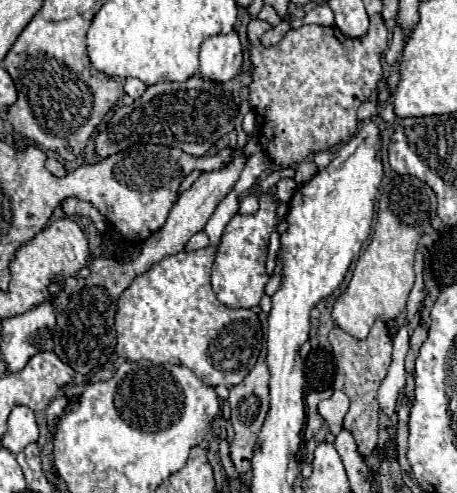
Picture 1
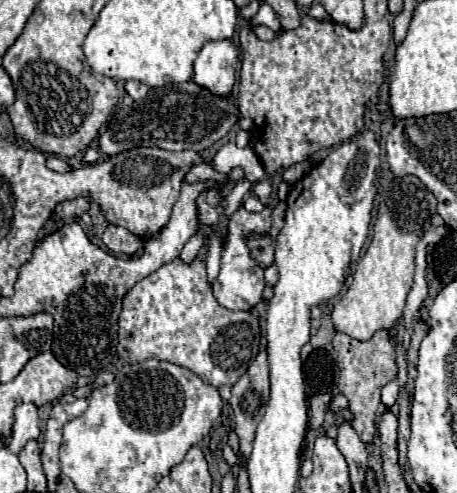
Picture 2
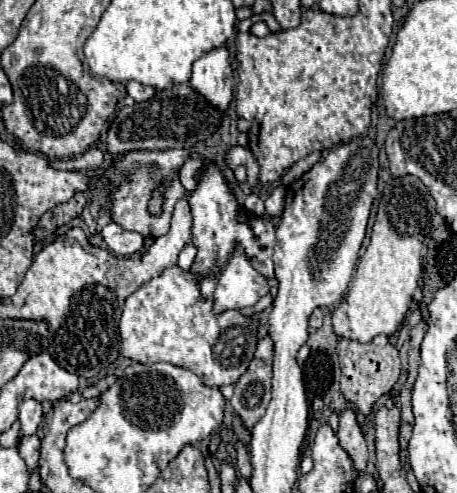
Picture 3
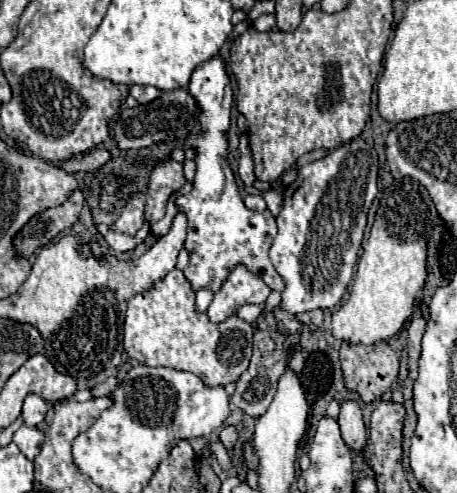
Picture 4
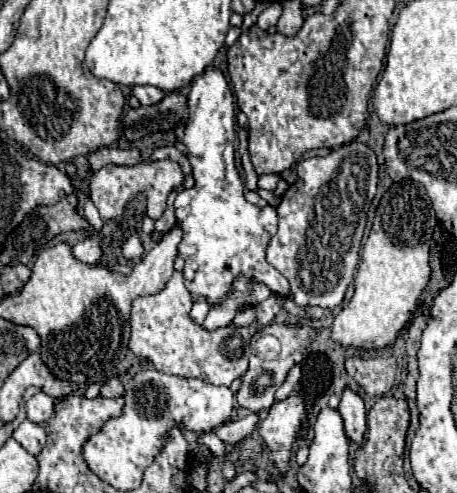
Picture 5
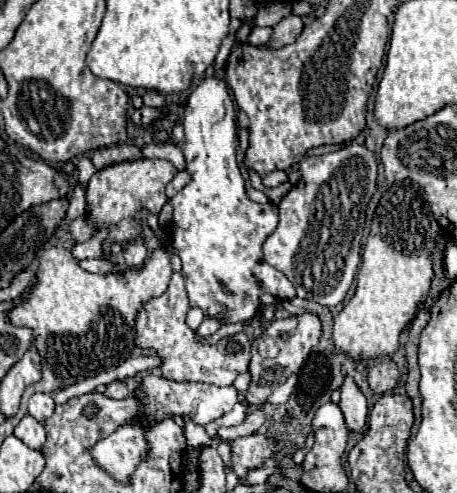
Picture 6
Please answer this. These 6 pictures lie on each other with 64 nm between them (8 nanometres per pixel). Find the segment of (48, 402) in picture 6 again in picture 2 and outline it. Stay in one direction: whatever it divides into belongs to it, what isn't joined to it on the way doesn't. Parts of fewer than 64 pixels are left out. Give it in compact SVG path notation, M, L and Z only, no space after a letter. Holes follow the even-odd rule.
M18 404L16 406L16 422L12 426L12 442L8 446L10 452L18 454L28 440L36 440L40 436L40 418L38 408L34 404Z

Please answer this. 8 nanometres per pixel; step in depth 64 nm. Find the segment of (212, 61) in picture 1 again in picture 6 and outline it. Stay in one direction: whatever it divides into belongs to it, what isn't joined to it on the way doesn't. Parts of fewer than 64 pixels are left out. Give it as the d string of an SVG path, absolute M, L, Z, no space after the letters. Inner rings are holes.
M216 76L204 78L196 90L190 94L184 110L184 140L178 148L186 160L186 172L192 176L190 184L186 184L172 200L174 206L174 252L182 260L182 274L186 292L190 298L190 308L200 308L206 316L222 320L222 324L252 324L260 314L262 294L272 294L278 300L290 300L296 296L294 284L276 268L264 262L262 242L276 230L278 224L278 206L252 202L244 188L244 178L236 164L236 110L228 88Z

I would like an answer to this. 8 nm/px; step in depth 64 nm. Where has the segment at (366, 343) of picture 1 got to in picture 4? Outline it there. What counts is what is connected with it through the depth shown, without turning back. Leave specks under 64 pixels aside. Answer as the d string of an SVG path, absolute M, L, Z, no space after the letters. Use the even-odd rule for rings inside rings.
M386 342L356 348L342 344L340 362L346 386L356 390L364 402L388 392L398 376L398 356Z

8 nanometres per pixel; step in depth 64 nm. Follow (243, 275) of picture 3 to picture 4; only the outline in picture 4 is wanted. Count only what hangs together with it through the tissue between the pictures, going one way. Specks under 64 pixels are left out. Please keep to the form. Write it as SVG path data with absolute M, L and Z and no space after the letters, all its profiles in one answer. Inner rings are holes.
M234 268L228 280L222 284L220 292L214 294L214 300L208 308L208 320L214 324L224 322L228 316L236 314L244 304L262 304L270 294L270 288L248 268Z

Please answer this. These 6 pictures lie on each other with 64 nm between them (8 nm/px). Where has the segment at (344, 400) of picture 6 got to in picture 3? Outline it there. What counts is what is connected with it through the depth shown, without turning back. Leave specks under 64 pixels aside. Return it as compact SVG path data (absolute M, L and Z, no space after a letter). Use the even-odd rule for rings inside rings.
M348 408L348 410L344 410L340 414L338 438L340 438L340 446L352 456L354 468L356 470L364 470L366 468L366 460L368 460L368 450L366 450L364 434L362 434L362 430L358 426L356 412L352 408Z

